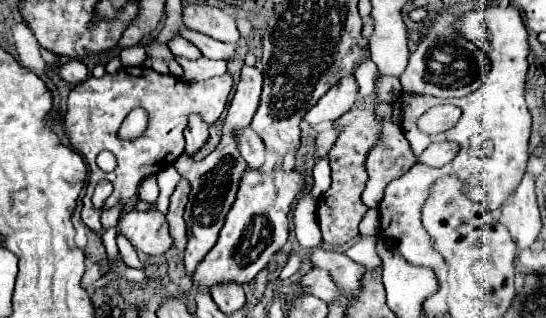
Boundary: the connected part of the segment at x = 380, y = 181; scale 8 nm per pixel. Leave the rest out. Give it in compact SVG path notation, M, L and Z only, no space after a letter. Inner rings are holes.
M382 104L382 108L378 108L378 112L382 112L382 116L386 116L386 136L382 138L382 144L378 144L378 148L370 150L370 156L366 158L366 170L368 170L370 178L362 192L362 202L366 202L368 208L378 208L378 204L384 196L384 190L392 180L396 180L398 176L408 172L410 166L414 166L416 162L427 161L427 157L423 154L420 157L412 154L408 140L392 124L392 120L390 120L392 106Z

